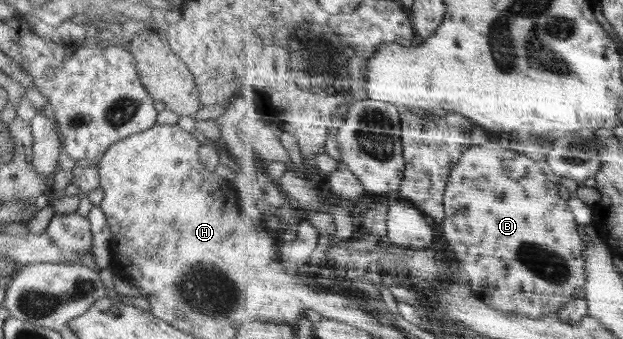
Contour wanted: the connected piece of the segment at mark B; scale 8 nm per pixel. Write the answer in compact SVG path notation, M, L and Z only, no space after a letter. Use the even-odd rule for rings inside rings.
M487 142L479 146L472 146L464 157L460 160L460 164L453 169L451 182L448 184L448 190L444 198L445 209L447 209L447 218L444 222L443 236L446 246L453 250L456 254L456 261L462 272L462 281L468 283L469 286L481 296L481 298L489 305L494 306L497 310L511 314L521 314L531 318L543 318L548 314L555 314L564 309L569 302L577 297L578 290L586 290L588 285L588 260L586 259L585 239L582 236L582 227L577 224L575 214L569 206L569 202L561 196L559 186L553 180L547 178L547 174L541 169L542 165L529 158L521 152L515 150L507 150L501 143Z

